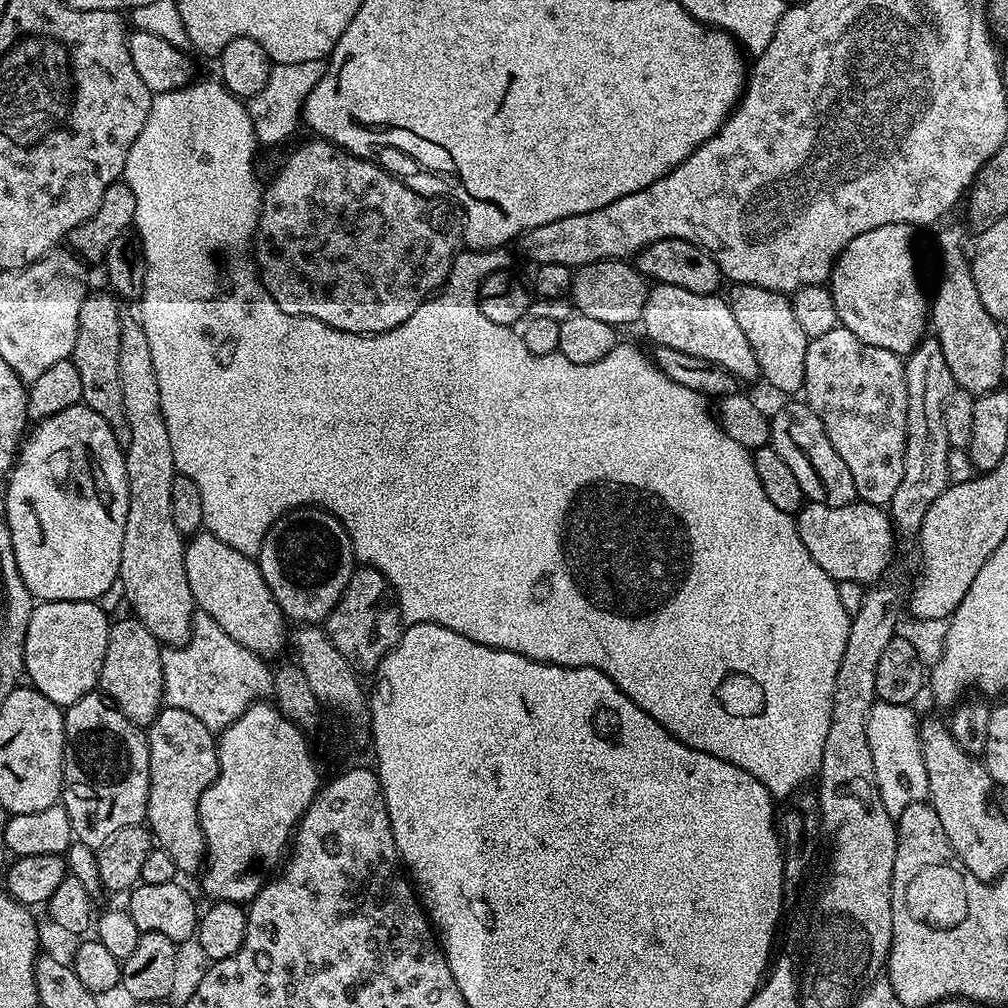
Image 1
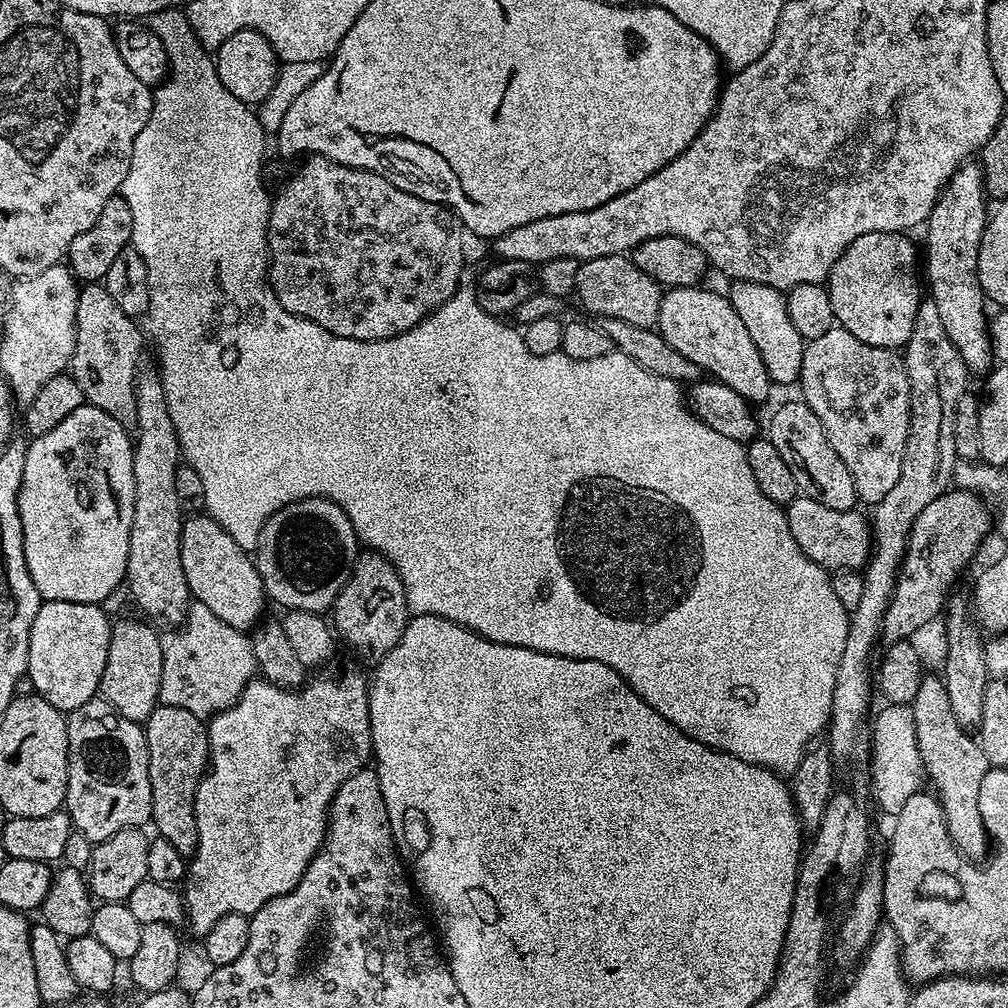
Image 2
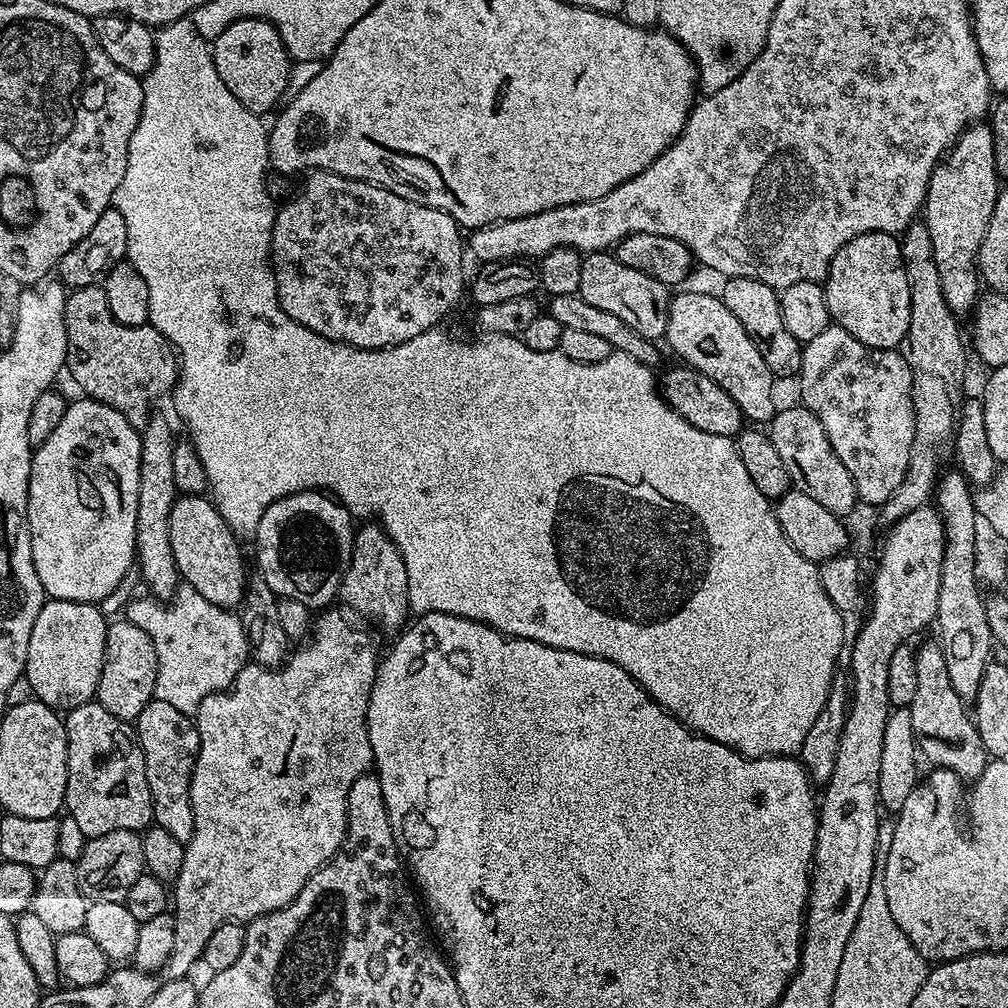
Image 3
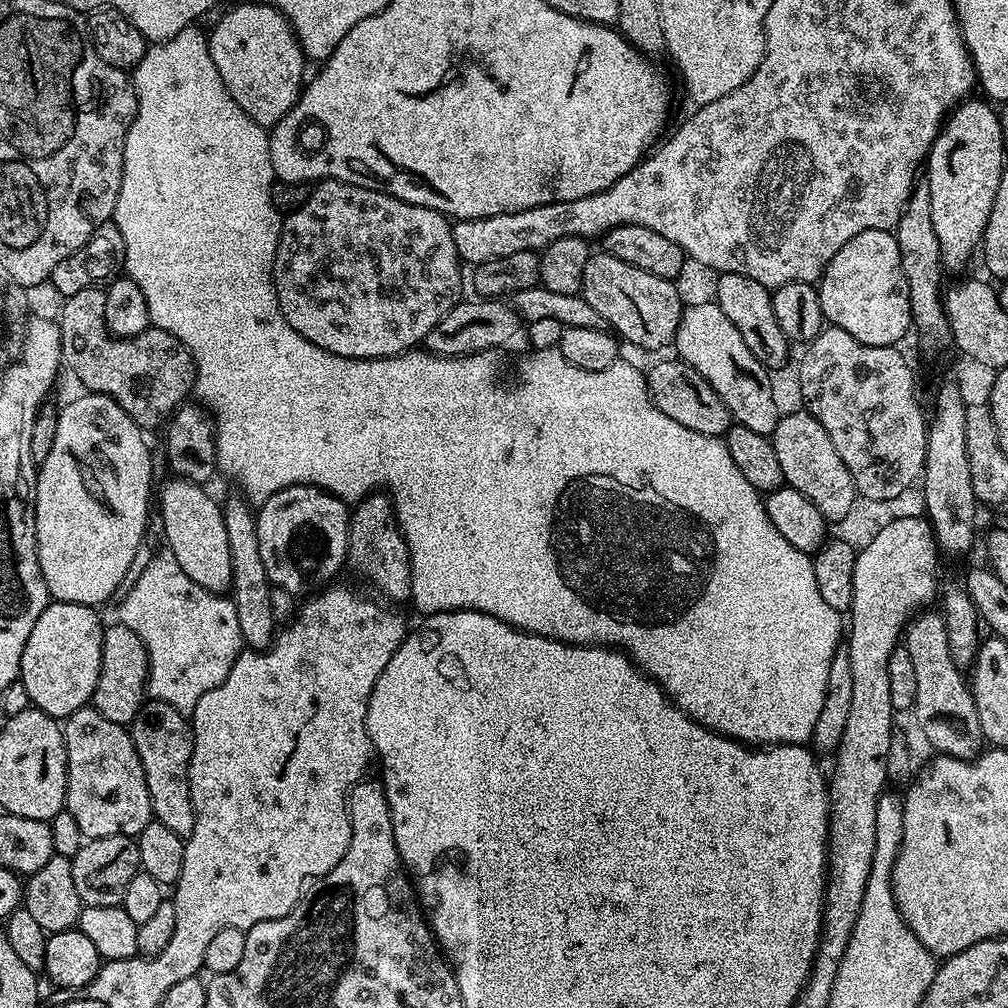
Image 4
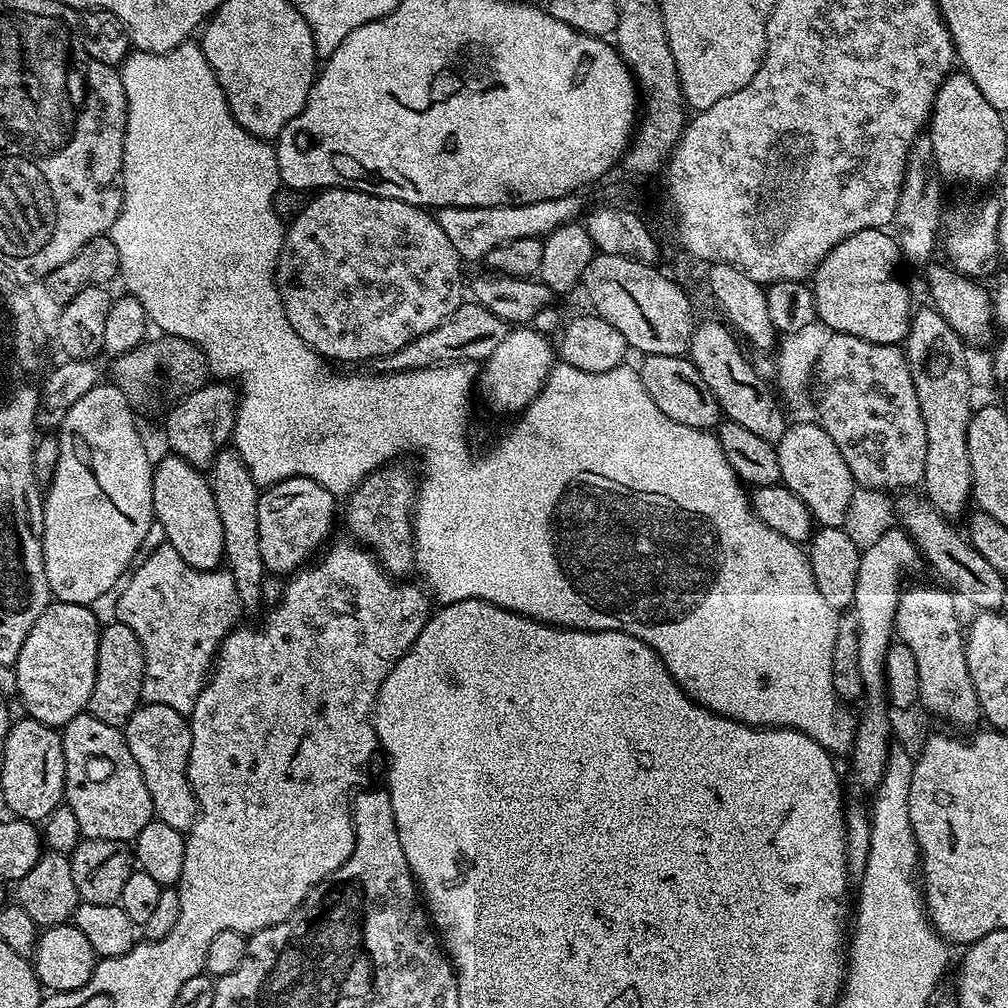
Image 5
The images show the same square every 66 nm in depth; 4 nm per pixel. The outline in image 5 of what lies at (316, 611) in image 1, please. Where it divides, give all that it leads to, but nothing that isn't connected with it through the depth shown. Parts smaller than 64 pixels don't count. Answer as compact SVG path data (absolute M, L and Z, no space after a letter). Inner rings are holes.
M305 476L286 478L277 484L267 485L259 493L259 499L258 539L265 573L281 578L287 577L289 574L295 574L301 571L333 539L332 527L335 526L336 520L338 524L338 500L330 490L318 486L318 482L314 482Z

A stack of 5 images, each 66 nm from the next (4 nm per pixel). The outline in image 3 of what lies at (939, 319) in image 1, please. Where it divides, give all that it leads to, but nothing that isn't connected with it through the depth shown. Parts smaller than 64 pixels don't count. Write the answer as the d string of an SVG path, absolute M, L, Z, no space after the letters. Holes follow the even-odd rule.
M984 122L970 125L932 171L928 198L922 209L922 223L930 230L942 294L946 294L946 302L955 314L971 313L981 295L978 254L1001 187L1002 177L996 173L994 158L994 134Z

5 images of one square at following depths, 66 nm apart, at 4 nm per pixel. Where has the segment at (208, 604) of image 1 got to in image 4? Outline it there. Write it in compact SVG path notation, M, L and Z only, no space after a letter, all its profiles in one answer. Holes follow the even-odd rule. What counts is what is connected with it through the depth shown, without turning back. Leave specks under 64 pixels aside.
M171 478L172 480L168 480L164 484L164 489L159 489L158 492L158 500L160 496L160 524L164 527L164 536L168 539L168 544L166 544L167 551L171 552L172 557L178 562L178 566L180 567L181 572L186 574L186 578L194 578L194 582L198 582L198 586L202 586L206 590L210 590L211 592L219 592L223 593L225 590L231 589L232 586L232 572L231 572L231 558L230 558L230 547L229 547L229 539L226 536L226 522L223 521L223 514L221 505L216 504L216 500L211 496L207 491L209 490L207 487L201 486L199 484L195 484L192 480L185 480L183 478Z

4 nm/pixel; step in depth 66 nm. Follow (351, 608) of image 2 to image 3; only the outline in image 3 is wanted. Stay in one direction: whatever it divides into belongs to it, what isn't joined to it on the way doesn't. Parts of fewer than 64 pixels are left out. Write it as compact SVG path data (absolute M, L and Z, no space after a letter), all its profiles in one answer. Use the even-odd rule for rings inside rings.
M364 522L356 528L350 566L342 578L338 596L354 611L361 612L370 623L377 624L388 632L395 633L405 627L410 616L406 562L402 562L398 546L394 546L386 530L379 524Z

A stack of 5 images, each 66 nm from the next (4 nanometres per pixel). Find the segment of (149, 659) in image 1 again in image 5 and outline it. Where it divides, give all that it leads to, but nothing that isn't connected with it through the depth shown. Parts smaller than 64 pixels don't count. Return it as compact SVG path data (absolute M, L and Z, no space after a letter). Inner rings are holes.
M119 622L105 623L100 629L100 641L98 642L98 666L94 674L94 690L90 694L90 702L87 711L91 712L98 722L106 722L106 726L114 726L123 729L124 724L134 714L134 710L142 703L142 682L144 681L144 651L142 642L138 642L138 634L130 630L130 626Z

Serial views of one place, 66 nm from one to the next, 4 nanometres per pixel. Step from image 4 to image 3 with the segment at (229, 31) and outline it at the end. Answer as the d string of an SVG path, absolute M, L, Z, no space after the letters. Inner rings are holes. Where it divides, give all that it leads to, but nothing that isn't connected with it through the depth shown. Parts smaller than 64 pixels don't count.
M242 18L226 26L222 34L214 37L210 47L218 78L226 82L226 90L230 90L230 94L234 94L234 98L238 98L246 110L265 114L285 99L293 61L278 30L270 22L258 18Z

